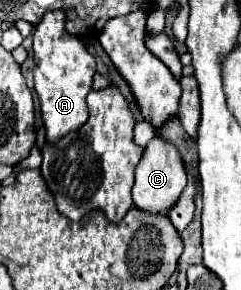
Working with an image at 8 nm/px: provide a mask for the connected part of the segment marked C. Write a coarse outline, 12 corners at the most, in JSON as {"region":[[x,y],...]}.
{"region":[[150,140],[132,188],[134,208],[168,216],[188,182],[178,150]]}

